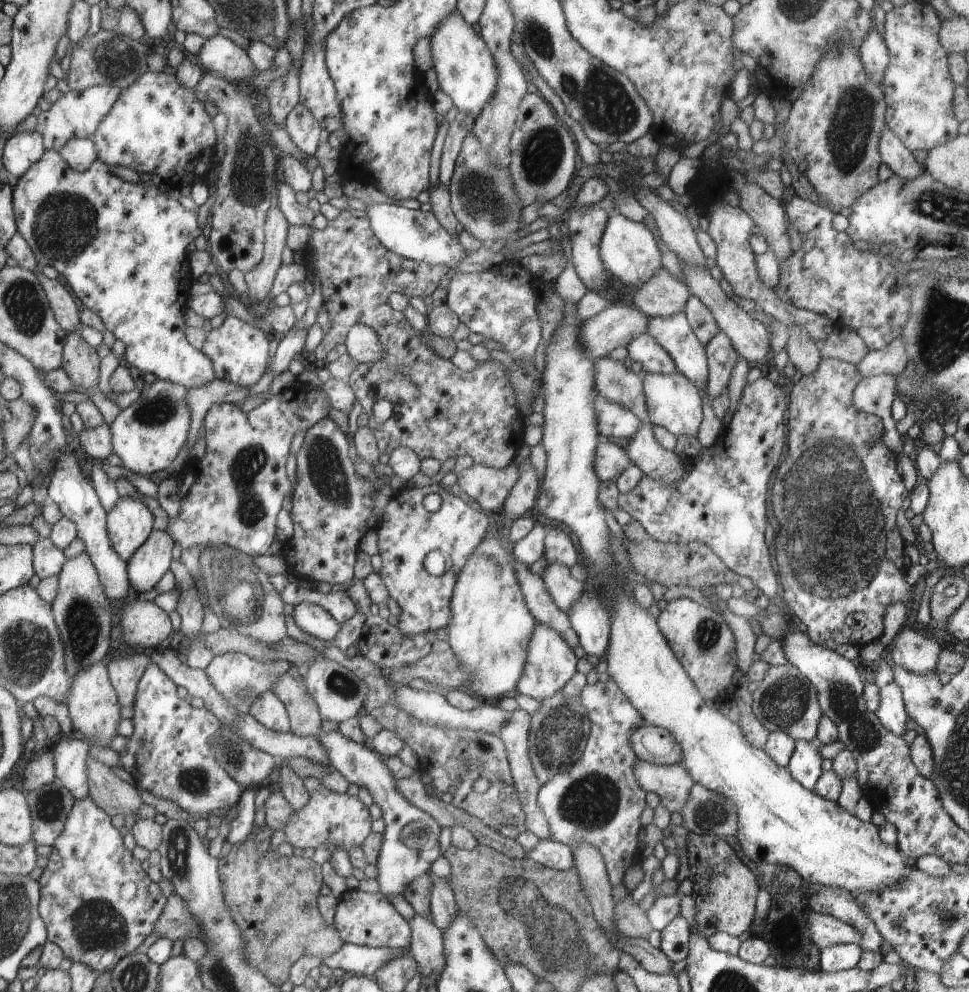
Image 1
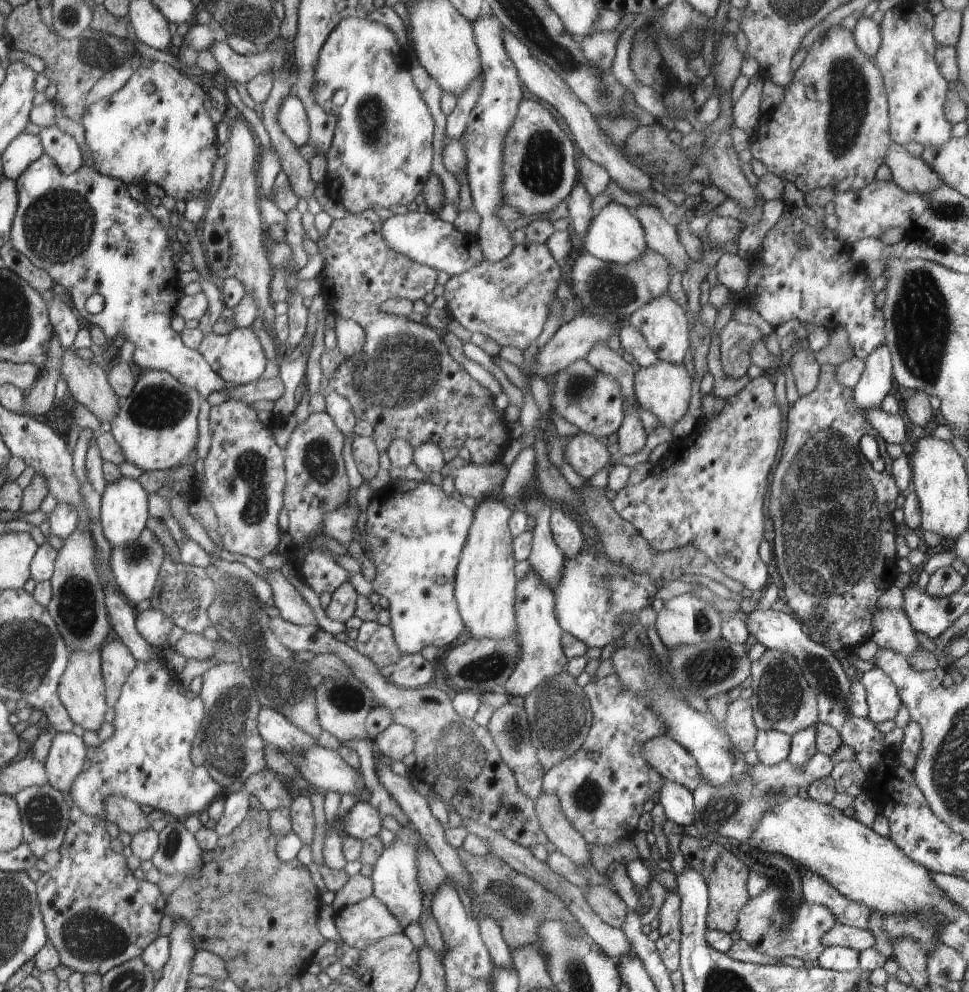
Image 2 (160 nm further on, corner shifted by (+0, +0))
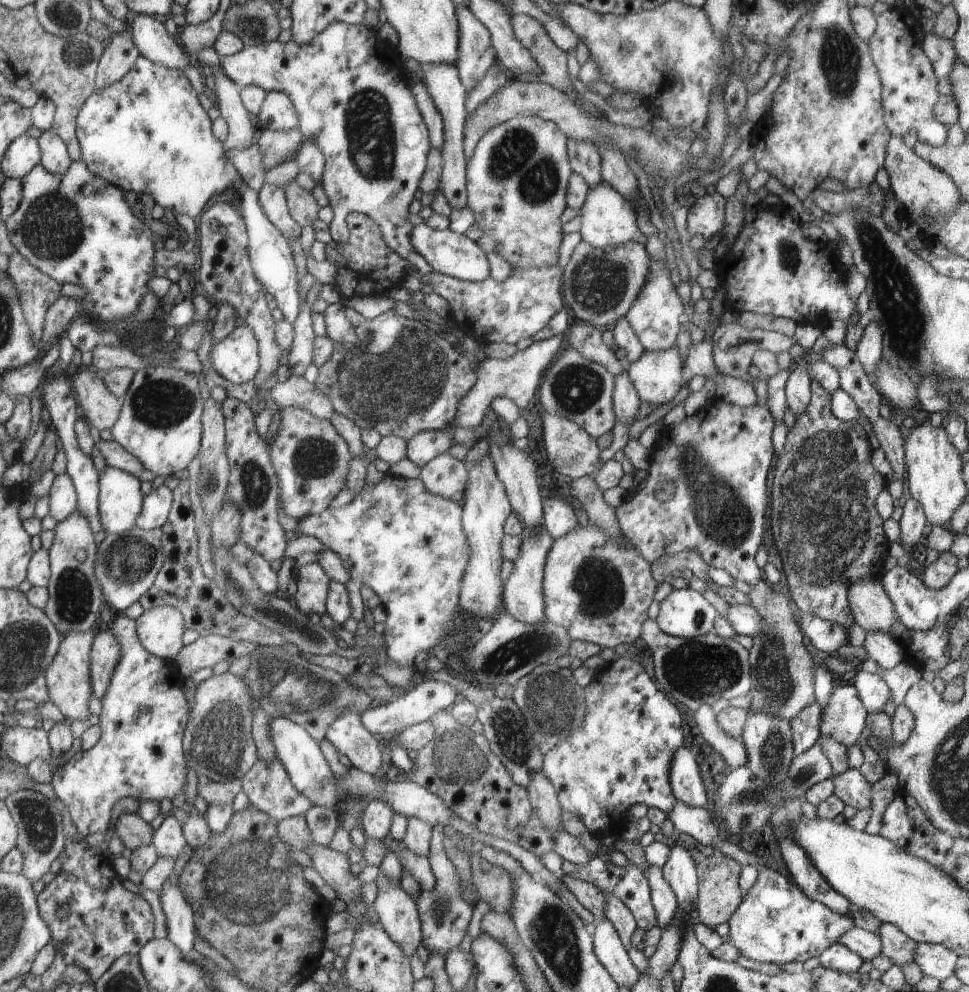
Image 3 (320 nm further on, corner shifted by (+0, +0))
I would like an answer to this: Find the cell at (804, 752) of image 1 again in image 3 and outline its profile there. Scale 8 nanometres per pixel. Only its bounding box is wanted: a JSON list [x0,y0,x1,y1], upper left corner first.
[789,701,822,756]

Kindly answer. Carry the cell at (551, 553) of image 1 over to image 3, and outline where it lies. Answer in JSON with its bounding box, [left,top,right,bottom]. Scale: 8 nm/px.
[543,496,579,539]

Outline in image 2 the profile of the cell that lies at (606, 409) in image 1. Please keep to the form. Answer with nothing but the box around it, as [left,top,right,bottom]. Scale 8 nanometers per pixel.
[552,358,624,436]

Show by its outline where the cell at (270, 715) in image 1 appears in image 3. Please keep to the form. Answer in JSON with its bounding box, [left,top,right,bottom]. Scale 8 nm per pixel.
[271,718,340,810]

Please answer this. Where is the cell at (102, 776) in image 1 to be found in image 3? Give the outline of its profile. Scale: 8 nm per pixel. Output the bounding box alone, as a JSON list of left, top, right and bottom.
[115,813,153,851]

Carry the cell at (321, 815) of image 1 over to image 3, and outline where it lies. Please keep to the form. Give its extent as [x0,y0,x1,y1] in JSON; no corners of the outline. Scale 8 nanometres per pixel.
[359,800,394,840]

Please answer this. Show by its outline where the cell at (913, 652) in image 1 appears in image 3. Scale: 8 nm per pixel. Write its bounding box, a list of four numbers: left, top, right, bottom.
[847,577,898,636]

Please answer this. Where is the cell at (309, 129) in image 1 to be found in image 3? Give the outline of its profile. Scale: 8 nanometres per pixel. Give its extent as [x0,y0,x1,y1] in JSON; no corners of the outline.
[255,91,299,131]

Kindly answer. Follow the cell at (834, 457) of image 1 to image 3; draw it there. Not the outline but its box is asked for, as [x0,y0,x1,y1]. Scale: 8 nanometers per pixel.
[770,381,891,627]

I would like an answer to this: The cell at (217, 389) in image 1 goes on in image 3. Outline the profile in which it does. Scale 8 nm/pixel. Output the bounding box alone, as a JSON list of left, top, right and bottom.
[269,374,335,421]

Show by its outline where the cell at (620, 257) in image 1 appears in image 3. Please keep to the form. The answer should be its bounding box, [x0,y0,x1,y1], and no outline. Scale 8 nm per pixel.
[579,181,647,247]

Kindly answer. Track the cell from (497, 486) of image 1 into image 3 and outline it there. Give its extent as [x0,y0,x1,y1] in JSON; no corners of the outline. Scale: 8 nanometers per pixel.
[419,453,468,499]

